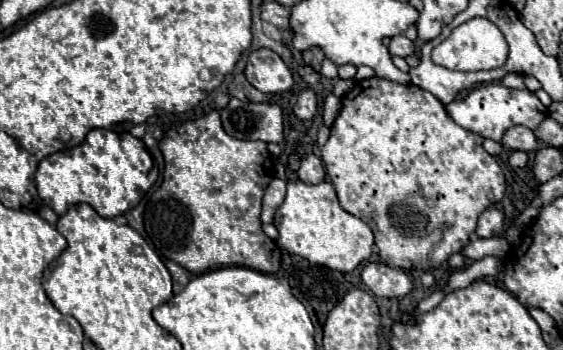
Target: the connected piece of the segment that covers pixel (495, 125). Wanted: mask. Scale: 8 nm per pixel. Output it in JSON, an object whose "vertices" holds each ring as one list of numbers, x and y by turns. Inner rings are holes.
{"vertices":[[483,84,483,86,475,88,475,90,471,90,467,98,455,100,455,102,447,104,445,108,447,108,449,116,459,126,463,126,465,130,473,130,475,134,481,134,481,136,497,140,497,142,501,142,503,134,511,126,521,124,521,126,527,126,527,128,535,130,539,126,539,122,547,118,547,108,539,102,535,92,511,90,511,88,501,86,501,84]]}

